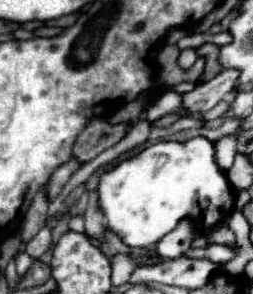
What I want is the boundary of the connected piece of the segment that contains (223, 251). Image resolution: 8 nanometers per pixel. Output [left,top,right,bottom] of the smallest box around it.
[187,244,235,264]

